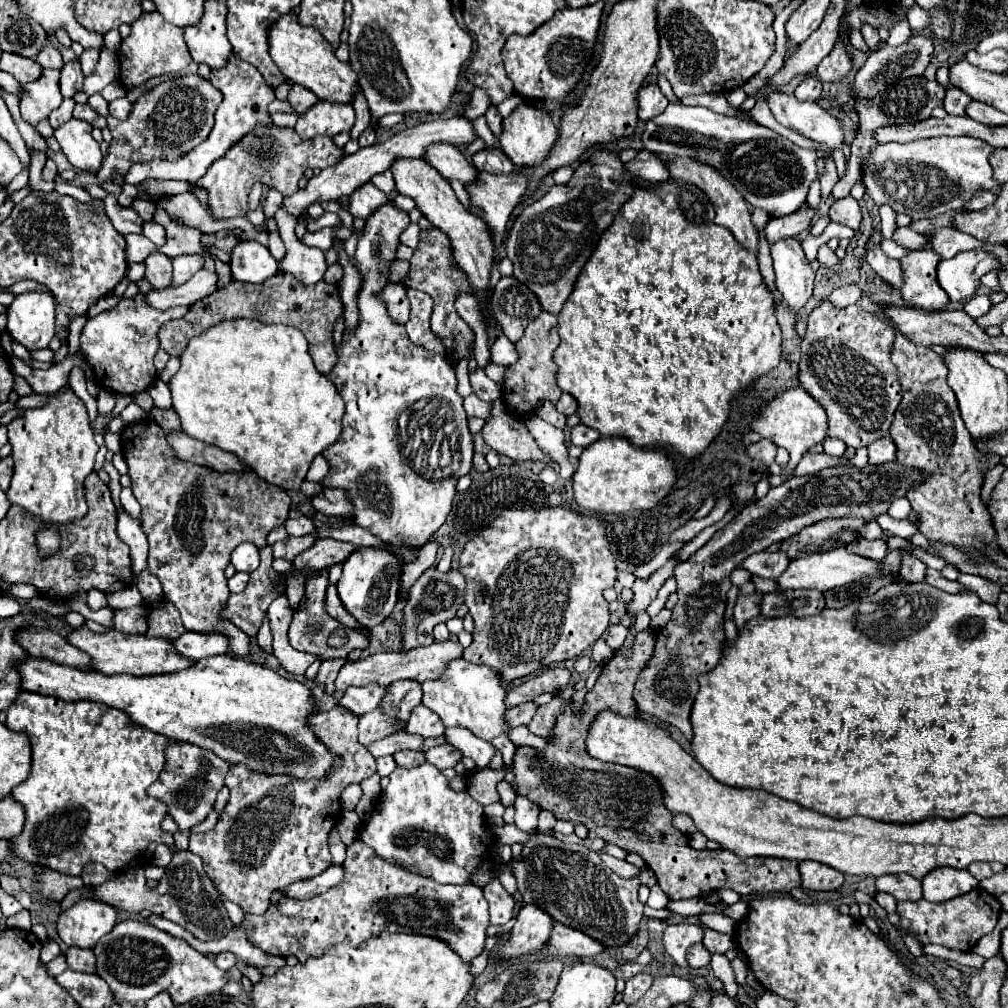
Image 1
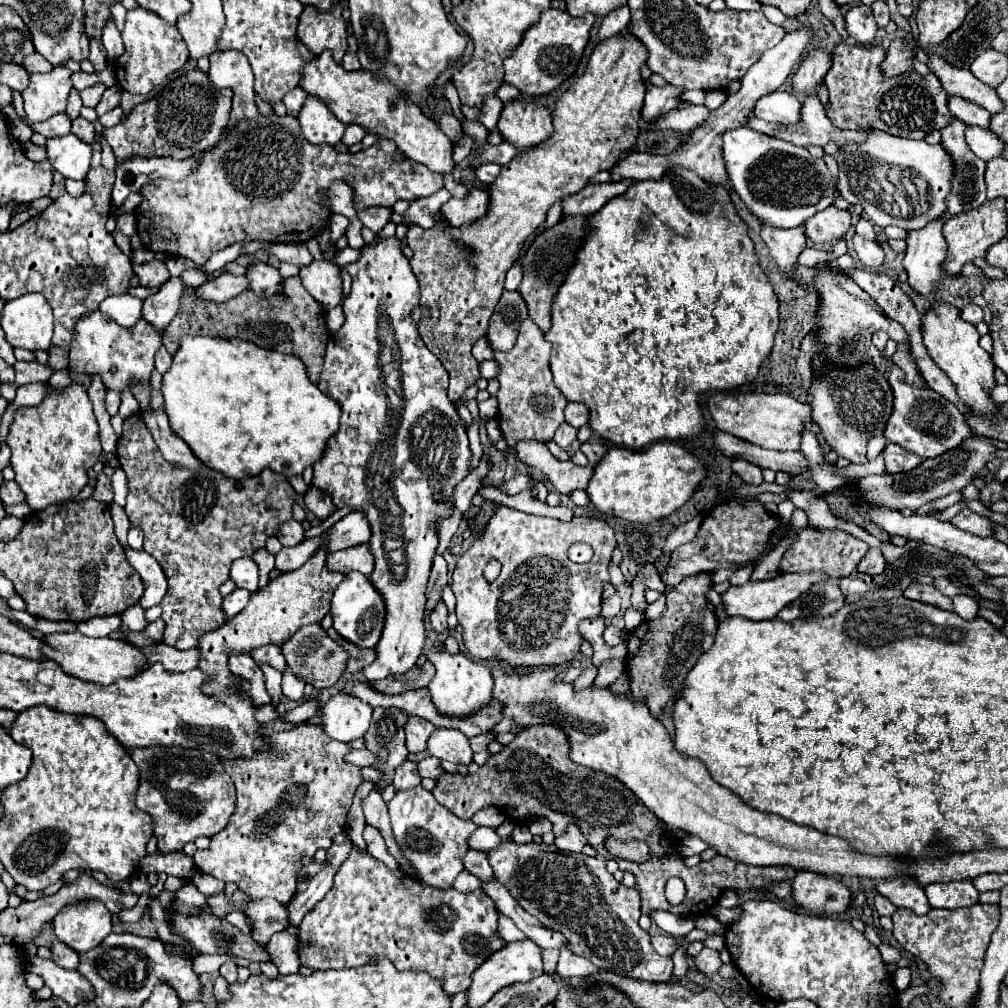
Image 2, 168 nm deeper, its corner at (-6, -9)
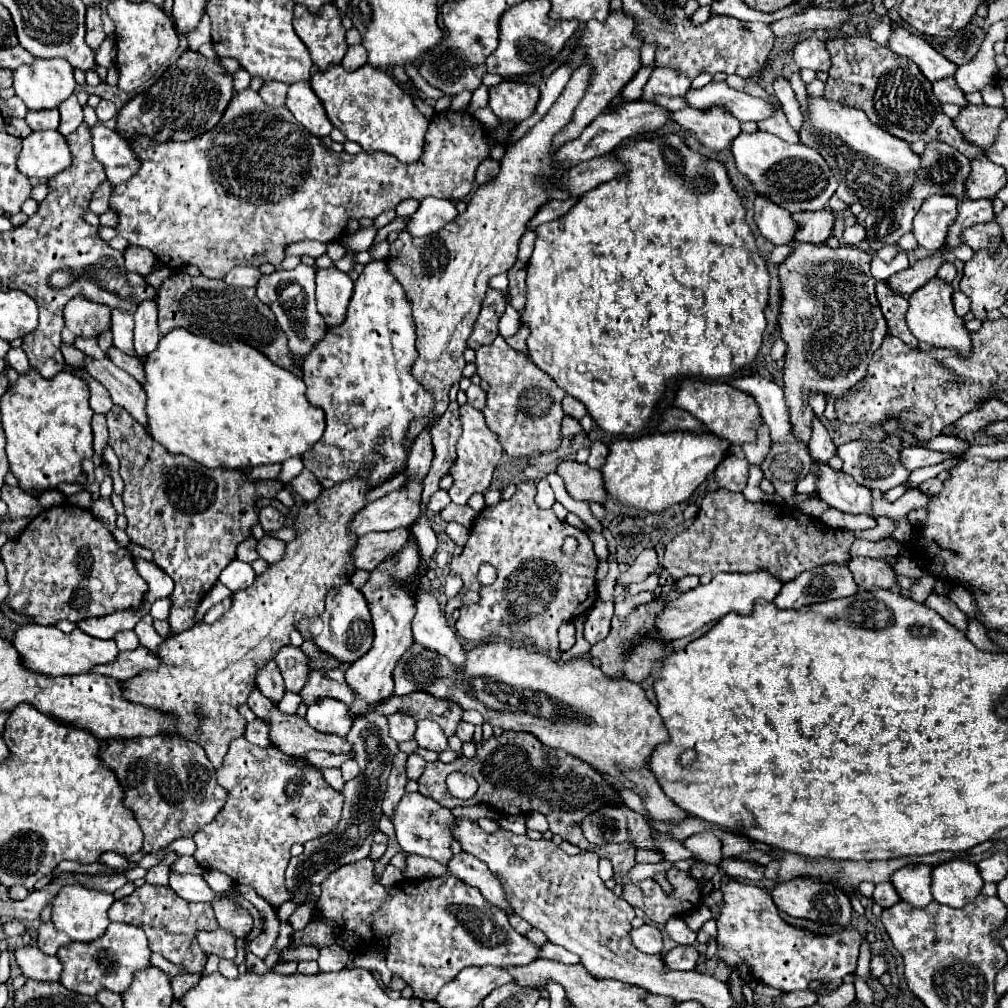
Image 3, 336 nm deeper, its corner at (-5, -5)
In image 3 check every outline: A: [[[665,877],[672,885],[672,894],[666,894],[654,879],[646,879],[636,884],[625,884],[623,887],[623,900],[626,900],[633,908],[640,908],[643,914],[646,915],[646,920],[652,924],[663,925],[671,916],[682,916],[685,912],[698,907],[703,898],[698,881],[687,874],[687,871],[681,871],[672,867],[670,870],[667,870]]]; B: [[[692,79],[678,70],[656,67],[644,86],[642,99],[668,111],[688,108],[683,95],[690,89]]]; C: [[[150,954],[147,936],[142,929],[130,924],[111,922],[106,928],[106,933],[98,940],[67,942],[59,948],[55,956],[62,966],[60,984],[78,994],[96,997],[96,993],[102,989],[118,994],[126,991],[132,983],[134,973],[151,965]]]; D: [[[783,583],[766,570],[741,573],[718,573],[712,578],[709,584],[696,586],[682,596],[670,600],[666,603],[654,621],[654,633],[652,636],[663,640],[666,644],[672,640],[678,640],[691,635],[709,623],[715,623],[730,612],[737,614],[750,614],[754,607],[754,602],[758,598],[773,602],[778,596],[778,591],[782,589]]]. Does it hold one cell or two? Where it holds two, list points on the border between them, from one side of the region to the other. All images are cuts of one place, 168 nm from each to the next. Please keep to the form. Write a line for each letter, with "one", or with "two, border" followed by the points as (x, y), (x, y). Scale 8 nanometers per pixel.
A: one
B: two, border (682, 96), (658, 94), (651, 101)
C: one
D: one

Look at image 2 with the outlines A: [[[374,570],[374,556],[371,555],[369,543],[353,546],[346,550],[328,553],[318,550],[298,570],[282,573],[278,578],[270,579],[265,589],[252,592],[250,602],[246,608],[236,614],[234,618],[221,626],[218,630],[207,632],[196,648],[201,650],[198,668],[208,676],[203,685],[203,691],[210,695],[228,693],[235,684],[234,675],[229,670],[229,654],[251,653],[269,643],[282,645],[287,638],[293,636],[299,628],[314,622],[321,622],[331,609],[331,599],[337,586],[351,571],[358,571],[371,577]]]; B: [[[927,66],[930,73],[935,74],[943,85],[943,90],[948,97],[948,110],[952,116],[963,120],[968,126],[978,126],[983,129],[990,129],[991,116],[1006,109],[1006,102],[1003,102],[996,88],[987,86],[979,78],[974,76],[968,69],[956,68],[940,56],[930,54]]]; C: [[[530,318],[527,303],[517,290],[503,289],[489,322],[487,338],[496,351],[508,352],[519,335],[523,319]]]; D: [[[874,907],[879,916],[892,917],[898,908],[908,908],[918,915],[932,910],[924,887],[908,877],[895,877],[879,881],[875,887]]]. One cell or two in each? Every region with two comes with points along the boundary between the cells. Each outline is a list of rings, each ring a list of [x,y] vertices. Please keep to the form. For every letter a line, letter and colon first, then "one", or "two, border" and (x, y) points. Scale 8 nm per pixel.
A: two, border (327, 552), (325, 565), (329, 569), (339, 571), (344, 575)
B: two, border (948, 97), (960, 96), (973, 101), (984, 107), (991, 115)
C: one
D: two, border (877, 893), (880, 892), (898, 907)

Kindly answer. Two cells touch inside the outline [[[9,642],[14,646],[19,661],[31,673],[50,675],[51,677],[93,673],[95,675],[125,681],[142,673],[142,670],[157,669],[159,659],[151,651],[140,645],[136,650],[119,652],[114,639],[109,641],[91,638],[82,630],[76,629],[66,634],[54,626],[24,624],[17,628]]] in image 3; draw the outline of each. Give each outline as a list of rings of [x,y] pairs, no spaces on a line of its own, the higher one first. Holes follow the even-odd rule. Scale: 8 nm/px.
[[[24,624],[17,628],[9,642],[14,646],[19,661],[31,673],[50,675],[51,677],[89,673],[94,666],[107,664],[117,658],[119,653],[114,639],[109,641],[91,638],[82,630],[76,629],[66,634],[54,626]]]
[[[140,645],[136,650],[119,652],[113,661],[94,666],[90,672],[125,681],[141,674],[142,670],[157,669],[160,663],[159,659],[155,659],[149,649]]]

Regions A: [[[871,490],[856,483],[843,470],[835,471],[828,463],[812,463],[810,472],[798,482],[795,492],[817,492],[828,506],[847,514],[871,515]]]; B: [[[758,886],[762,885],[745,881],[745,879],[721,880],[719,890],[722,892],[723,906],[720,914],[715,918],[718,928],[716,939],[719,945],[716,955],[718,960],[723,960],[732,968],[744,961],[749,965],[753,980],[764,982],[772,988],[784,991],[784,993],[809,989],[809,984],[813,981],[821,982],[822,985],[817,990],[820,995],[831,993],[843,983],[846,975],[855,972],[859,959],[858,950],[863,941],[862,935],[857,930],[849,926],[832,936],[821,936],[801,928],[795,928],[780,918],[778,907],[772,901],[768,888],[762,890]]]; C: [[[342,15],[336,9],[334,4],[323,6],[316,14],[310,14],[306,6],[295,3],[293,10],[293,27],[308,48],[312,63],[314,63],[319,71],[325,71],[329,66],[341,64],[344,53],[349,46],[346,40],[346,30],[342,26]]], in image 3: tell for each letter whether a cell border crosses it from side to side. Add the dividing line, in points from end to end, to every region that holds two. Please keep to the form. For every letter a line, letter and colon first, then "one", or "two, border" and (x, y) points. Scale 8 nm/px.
A: two, border (818, 462), (817, 477), (817, 491)
B: one
C: one

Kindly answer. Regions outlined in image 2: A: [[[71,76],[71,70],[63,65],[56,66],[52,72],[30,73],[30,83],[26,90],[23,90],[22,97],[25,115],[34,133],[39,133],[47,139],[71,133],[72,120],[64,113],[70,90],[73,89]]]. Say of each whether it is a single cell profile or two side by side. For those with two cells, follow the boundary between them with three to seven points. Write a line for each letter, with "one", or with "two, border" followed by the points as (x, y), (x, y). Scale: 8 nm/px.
A: two, border (63, 113), (55, 113), (44, 121), (29, 123)

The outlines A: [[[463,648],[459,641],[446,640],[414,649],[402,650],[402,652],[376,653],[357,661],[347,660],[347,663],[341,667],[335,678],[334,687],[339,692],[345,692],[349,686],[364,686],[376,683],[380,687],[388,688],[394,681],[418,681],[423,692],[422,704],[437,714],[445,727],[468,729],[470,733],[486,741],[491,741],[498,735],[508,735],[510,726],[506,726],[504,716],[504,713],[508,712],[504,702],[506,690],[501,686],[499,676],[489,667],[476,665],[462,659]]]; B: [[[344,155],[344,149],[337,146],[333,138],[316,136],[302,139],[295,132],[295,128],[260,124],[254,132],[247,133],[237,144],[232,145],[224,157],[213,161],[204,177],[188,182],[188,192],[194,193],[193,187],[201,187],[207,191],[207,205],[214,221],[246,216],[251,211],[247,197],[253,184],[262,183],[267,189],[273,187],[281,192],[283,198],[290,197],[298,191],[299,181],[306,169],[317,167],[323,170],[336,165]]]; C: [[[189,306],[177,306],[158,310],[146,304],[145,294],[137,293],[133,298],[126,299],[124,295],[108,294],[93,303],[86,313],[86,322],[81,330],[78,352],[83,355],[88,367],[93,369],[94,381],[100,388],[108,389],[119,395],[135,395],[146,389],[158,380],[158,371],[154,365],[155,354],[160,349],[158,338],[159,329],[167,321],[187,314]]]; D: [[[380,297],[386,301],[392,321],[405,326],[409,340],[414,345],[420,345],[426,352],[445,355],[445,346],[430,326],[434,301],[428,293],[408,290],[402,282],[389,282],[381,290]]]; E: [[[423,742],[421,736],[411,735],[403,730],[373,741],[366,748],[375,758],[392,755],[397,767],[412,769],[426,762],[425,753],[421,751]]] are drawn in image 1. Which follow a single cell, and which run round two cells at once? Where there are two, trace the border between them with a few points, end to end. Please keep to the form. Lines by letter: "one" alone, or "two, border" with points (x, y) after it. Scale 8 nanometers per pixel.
A: two, border (461, 658), (452, 658), (440, 675), (434, 679), (424, 680), (420, 684)
B: one
C: two, border (123, 297), (112, 308), (102, 310), (93, 316), (86, 316)
D: two, border (408, 290), (406, 297), (409, 301), (409, 315), (404, 324)
E: two, border (420, 750), (403, 749), (398, 750), (392, 755)

